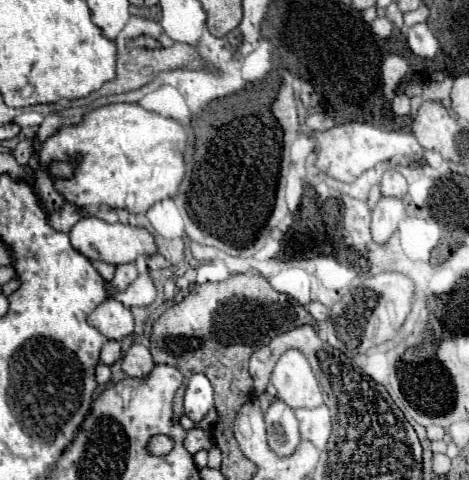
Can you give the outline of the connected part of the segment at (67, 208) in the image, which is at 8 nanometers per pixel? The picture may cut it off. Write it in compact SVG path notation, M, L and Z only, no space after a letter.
M64 203L60 211L56 211L56 213L52 213L52 215L48 217L48 223L50 223L50 227L52 227L54 231L68 233L70 227L72 227L78 219L80 219L80 215L76 213L76 207L70 205L70 203Z

